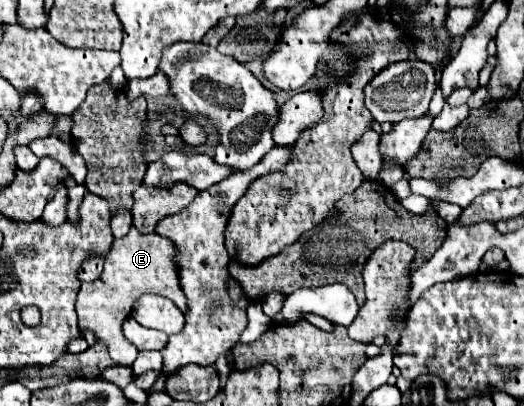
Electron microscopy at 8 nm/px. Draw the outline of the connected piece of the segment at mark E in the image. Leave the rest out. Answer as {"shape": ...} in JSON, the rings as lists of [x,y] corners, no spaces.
{"shape":[[[131,226],[127,236],[111,242],[103,274],[95,282],[81,284],[81,290],[75,302],[79,328],[81,330],[87,328],[97,336],[97,340],[107,342],[111,358],[123,366],[131,366],[137,358],[137,348],[123,336],[121,326],[129,316],[133,302],[139,296],[153,292],[175,302],[179,310],[183,310],[185,306],[185,298],[183,298],[183,292],[179,290],[179,282],[175,282],[171,254],[175,254],[171,250],[171,242],[167,242],[165,238],[159,238],[157,234],[143,234],[135,226]]]}

